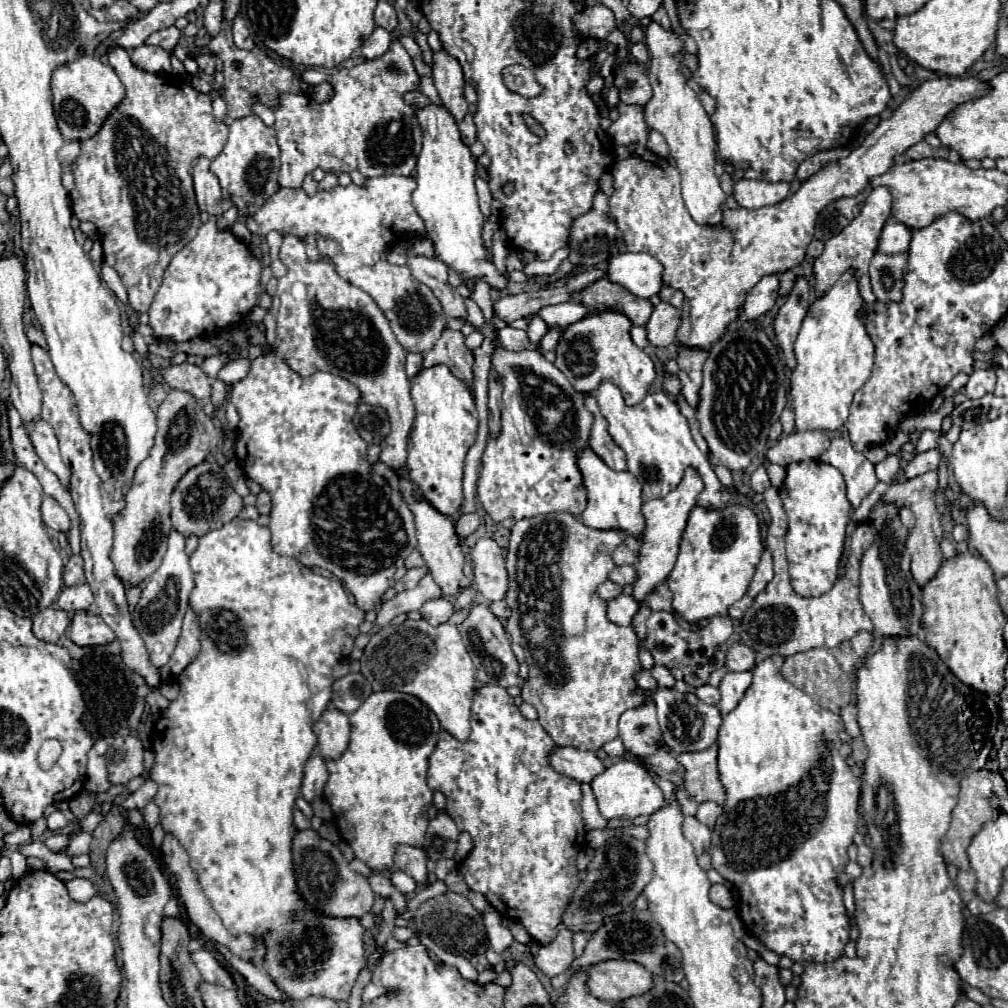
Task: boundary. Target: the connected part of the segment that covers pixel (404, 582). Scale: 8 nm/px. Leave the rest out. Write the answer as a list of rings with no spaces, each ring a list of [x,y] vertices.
[[[427,566],[407,570],[407,574],[405,574],[397,584],[395,584],[395,590],[397,590],[397,592],[401,592],[401,590],[409,590],[409,588],[417,586],[417,582],[419,582],[427,572],[429,572],[429,568],[427,568]]]

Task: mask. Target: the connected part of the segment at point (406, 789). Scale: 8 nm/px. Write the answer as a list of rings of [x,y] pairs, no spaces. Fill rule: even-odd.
[[[383,690],[383,692],[373,692],[357,712],[353,712],[349,716],[351,720],[351,742],[349,742],[349,748],[345,750],[345,754],[339,758],[339,760],[331,760],[327,762],[327,768],[329,768],[329,780],[325,784],[325,800],[331,804],[331,810],[335,814],[335,820],[337,820],[337,826],[341,830],[341,836],[349,842],[349,846],[353,848],[355,852],[355,858],[363,860],[371,870],[375,872],[383,872],[383,870],[389,870],[393,866],[393,854],[395,854],[395,846],[397,844],[409,844],[409,846],[423,846],[423,838],[425,838],[425,830],[427,830],[427,806],[431,804],[431,798],[433,798],[433,792],[431,788],[427,786],[427,760],[431,756],[431,752],[435,750],[435,744],[437,744],[437,736],[439,736],[439,730],[441,730],[441,724],[437,720],[437,716],[415,696],[411,694],[403,694],[403,692],[393,692],[393,690]]]

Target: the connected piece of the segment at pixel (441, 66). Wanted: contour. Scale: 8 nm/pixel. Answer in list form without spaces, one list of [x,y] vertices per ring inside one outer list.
[[[439,50],[439,52],[433,52],[431,72],[433,72],[435,88],[443,100],[443,106],[453,114],[455,120],[463,120],[469,104],[463,96],[465,80],[463,80],[461,64],[445,50]]]

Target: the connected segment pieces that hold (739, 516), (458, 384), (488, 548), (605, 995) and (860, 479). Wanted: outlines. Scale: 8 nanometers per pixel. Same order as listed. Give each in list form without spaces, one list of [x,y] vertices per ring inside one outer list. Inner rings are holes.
[[[735,502],[721,510],[693,506],[681,540],[681,550],[667,584],[673,592],[673,610],[687,622],[699,622],[717,614],[727,614],[729,606],[741,600],[753,580],[763,554],[757,514]]]
[[[443,364],[423,368],[411,382],[411,398],[415,402],[415,422],[411,430],[411,440],[409,440],[409,458],[407,458],[407,468],[409,468],[409,478],[419,486],[419,494],[425,496],[439,512],[451,516],[455,514],[461,504],[463,504],[463,462],[467,450],[475,444],[477,436],[477,408],[475,408],[475,398],[473,390],[461,382],[457,376],[451,374],[451,370]]]
[[[479,538],[471,550],[475,584],[487,600],[503,600],[507,592],[507,570],[503,550],[491,538]]]
[[[605,960],[599,964],[593,964],[585,970],[589,974],[589,990],[595,998],[605,1002],[623,1002],[625,998],[633,998],[637,994],[645,994],[645,990],[653,988],[653,974],[645,970],[645,966],[629,960]]]
[[[841,436],[831,440],[831,446],[821,454],[819,460],[835,466],[843,474],[847,484],[847,498],[853,508],[857,508],[879,482],[875,476],[875,466],[861,452],[857,452],[849,440]]]

